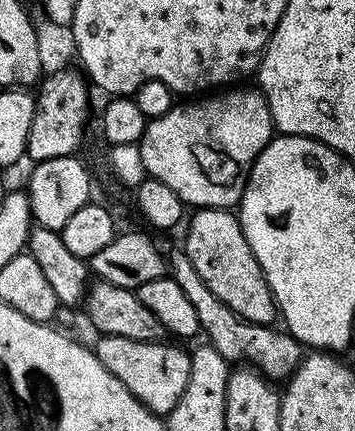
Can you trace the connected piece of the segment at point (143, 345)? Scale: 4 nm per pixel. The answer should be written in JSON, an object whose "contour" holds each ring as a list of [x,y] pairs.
{"contour":[[[126,337],[100,338],[101,342],[95,345],[97,357],[131,391],[135,399],[142,401],[151,412],[158,415],[168,415],[179,403],[183,391],[187,387],[189,378],[189,353],[186,350],[176,349],[170,343],[159,341],[136,341]]]}

